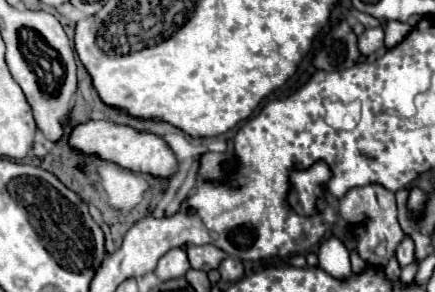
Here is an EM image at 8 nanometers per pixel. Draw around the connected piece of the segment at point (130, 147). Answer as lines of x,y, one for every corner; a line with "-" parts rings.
103,119
97,121
87,121
83,125
77,125
69,137
71,147
81,149
83,153
93,153
99,155
101,159
113,161
121,167
127,167
131,171
141,171
141,173
149,173
149,175
159,175
159,177
173,177
177,171
177,159
175,153
171,151
171,147
157,135
151,133
139,133
131,127
123,127
123,125
115,125

